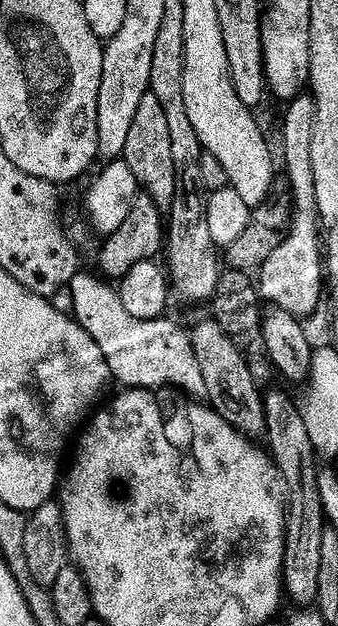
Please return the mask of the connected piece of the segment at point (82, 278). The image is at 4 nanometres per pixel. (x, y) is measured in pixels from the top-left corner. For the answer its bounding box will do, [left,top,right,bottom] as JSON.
[66,270,206,399]

